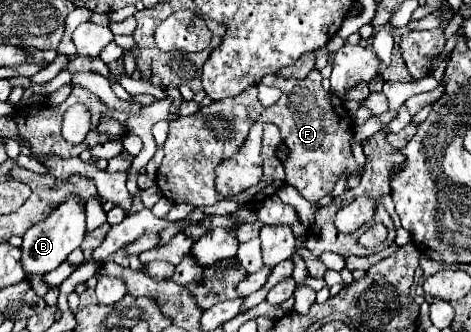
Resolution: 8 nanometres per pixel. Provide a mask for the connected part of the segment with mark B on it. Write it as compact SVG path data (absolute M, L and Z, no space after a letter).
M69 195L67 201L59 203L43 221L33 225L25 235L23 235L23 267L27 273L49 273L57 265L61 265L67 255L77 249L83 243L87 225L85 225L85 201L79 199L77 195Z

